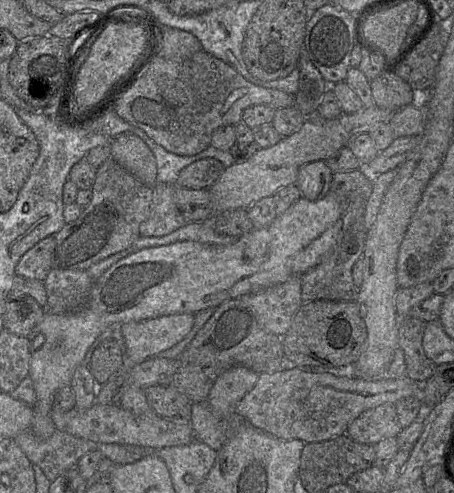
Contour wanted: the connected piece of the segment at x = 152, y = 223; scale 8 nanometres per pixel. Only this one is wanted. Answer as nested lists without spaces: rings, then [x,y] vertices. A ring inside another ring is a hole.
[[[157,183],[153,187],[151,212],[140,226],[142,237],[161,237],[186,224],[174,202],[175,185]]]

